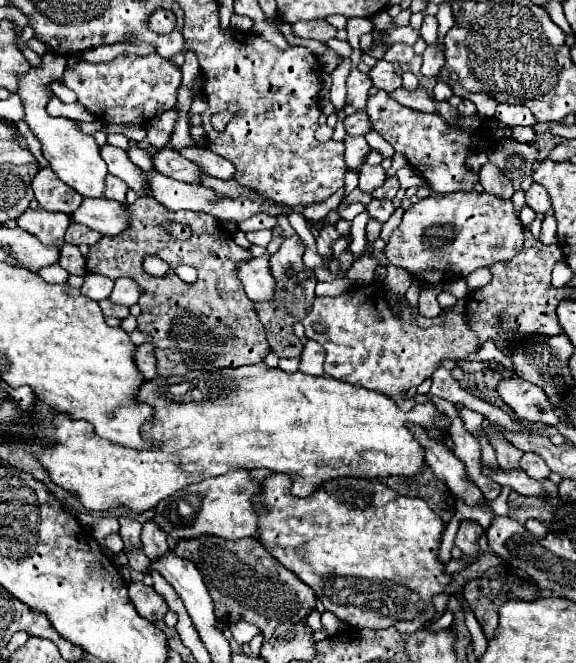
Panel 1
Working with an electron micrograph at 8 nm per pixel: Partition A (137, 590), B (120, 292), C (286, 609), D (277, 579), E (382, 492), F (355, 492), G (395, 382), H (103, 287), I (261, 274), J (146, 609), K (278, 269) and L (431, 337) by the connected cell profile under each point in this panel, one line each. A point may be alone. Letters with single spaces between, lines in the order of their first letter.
A J
B
C D
E F
G L
H
I
K

